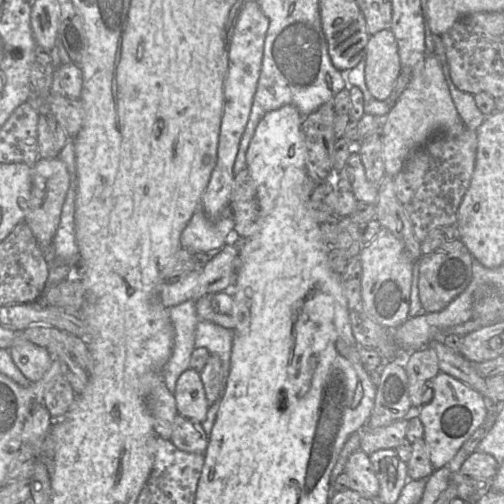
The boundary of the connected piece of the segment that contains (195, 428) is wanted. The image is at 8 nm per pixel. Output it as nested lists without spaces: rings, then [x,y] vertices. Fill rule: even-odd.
[[[177,414],[170,440],[181,451],[204,454],[209,436],[204,431],[201,422]]]

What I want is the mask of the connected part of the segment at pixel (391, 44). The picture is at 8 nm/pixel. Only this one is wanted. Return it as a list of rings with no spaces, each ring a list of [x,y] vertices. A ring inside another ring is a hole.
[[[384,29],[371,35],[366,47],[365,82],[370,94],[385,101],[401,73],[398,45],[393,32]]]

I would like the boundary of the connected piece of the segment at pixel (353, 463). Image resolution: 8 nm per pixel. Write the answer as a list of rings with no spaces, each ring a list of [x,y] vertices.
[[[361,450],[352,453],[344,468],[349,477],[349,489],[365,498],[377,498],[379,480],[369,460],[369,455]]]

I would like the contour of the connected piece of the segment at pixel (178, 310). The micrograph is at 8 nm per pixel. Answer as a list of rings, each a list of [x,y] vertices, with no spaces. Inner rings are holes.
[[[187,300],[169,308],[174,330],[173,348],[162,374],[166,387],[172,393],[180,375],[190,368],[191,355],[195,349],[195,332],[199,321],[195,301]]]

